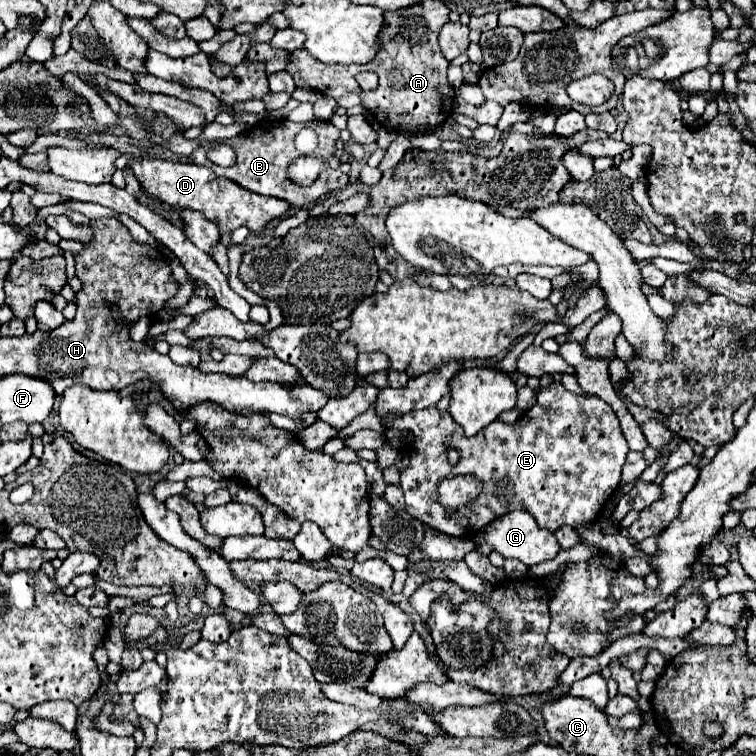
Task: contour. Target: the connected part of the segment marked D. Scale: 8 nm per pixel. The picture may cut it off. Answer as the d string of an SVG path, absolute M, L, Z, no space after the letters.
M132 158L128 166L134 170L134 176L138 178L142 190L172 206L200 210L208 220L218 222L222 232L236 230L238 226L248 226L252 232L260 232L272 218L282 218L290 206L286 200L250 192L240 184L236 184L234 180L228 182L220 180L212 170L192 162L172 162L162 158L154 158L154 160Z

